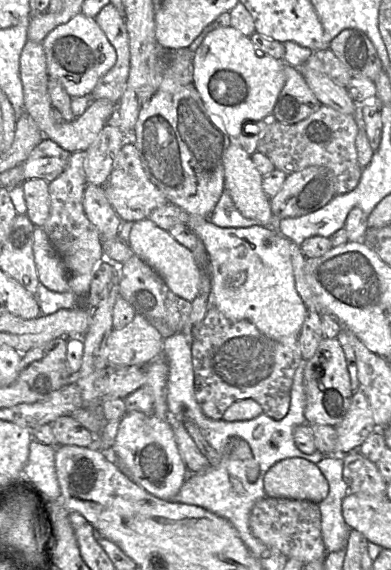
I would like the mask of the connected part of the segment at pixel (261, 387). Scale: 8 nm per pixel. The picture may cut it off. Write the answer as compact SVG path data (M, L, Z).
M210 305L191 345L195 397L203 413L220 420L233 403L253 399L274 420L283 419L290 407L295 372L303 361L299 337L273 339L247 320L232 321Z

